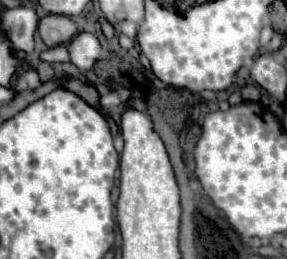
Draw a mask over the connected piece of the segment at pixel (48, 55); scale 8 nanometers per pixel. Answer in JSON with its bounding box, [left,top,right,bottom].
[40,45,70,63]

